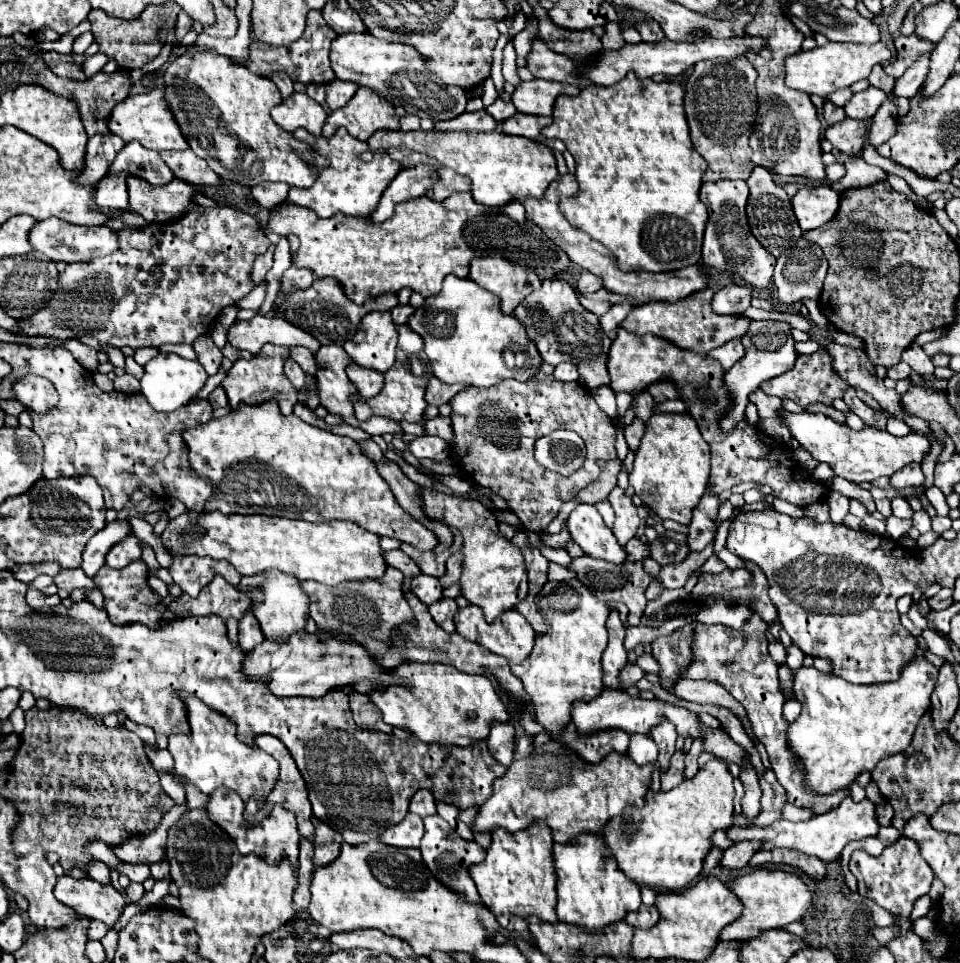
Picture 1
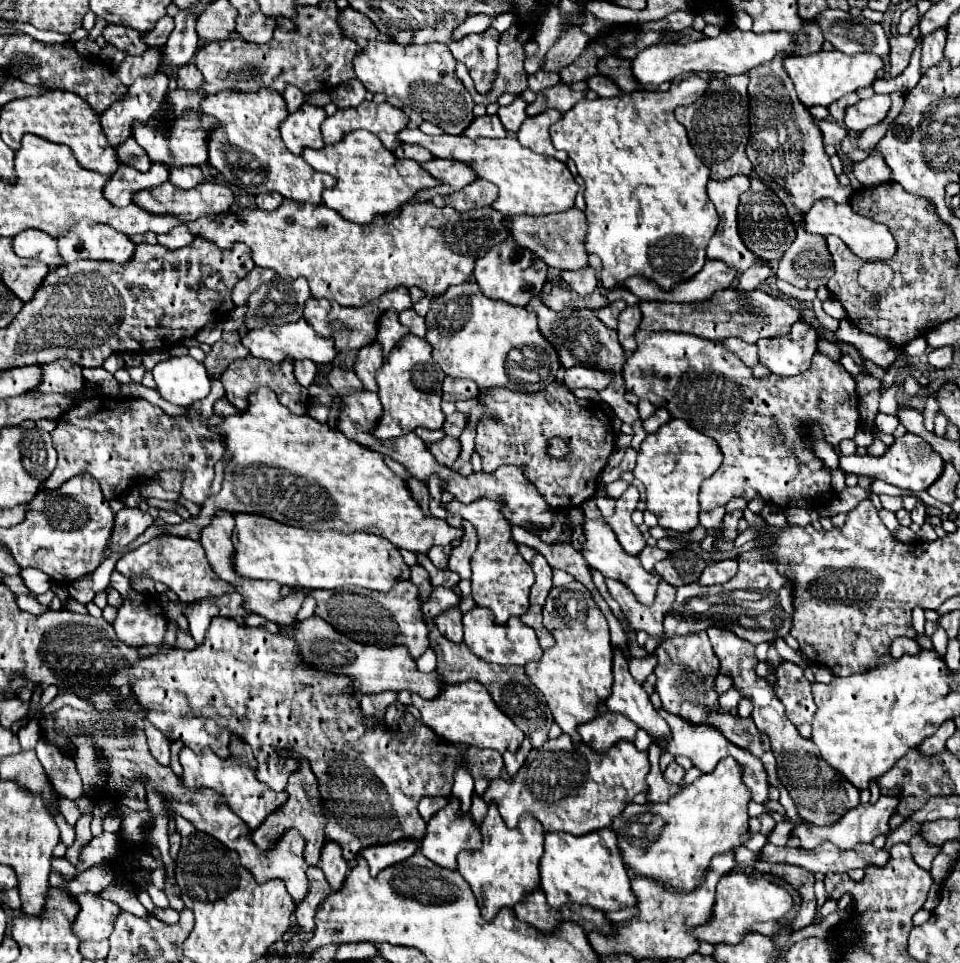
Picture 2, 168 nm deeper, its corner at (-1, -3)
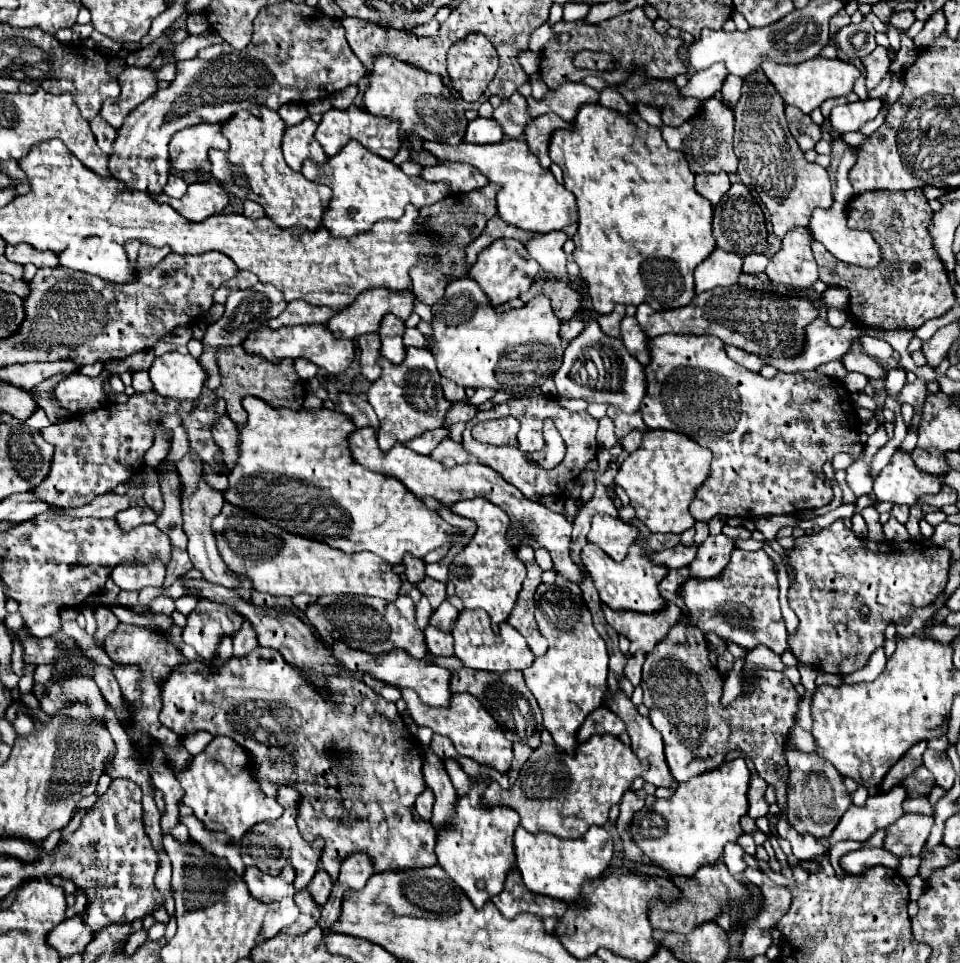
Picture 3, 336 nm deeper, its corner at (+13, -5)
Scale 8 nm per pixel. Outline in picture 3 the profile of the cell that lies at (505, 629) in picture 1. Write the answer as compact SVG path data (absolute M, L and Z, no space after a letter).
M472 609L460 611L456 621L452 623L452 637L454 637L454 655L472 669L484 669L484 671L508 671L508 669L526 669L532 661L534 655L528 649L524 637L508 623L500 625L500 631L494 633L492 629L478 629L472 625L472 621L478 621L472 617Z

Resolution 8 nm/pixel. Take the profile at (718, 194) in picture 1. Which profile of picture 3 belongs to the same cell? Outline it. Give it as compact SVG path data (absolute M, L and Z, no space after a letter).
M726 173L696 175L696 193L706 197L712 205L716 205L728 189L730 189L730 179Z

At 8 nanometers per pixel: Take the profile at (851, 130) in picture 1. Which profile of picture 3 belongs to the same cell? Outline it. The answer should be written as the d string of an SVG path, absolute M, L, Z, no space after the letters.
M786 107L786 121L790 127L790 133L796 137L802 151L814 149L818 139L822 137L820 127L810 119L810 115L800 113L796 107Z

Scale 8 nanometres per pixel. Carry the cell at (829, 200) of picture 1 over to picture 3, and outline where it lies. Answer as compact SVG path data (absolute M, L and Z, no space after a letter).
M834 203L828 209L814 209L810 215L810 225L808 225L812 237L820 241L838 261L858 265L858 267L876 267L880 263L880 245L868 231L860 229L850 229L846 225L846 205Z

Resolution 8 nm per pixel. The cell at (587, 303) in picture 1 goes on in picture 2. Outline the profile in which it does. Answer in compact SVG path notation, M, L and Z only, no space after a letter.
M616 301L614 305L606 305L596 311L596 317L610 329L616 329L618 325L618 315L626 309L626 301Z

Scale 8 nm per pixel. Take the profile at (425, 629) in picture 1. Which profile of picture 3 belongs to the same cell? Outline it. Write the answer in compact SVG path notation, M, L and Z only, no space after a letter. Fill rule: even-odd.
M434 657L432 661L436 661L436 665L440 665L440 667L448 667L448 671L452 673L452 677L450 677L452 693L466 691L466 693L472 693L474 697L478 697L478 701L486 707L486 711L502 727L508 741L526 743L532 749L536 749L540 745L540 733L544 729L542 713L540 713L540 707L538 707L534 695L526 687L520 671L512 669L512 671L504 671L498 675L498 673L488 673L488 671L478 671L478 669L466 669L456 657ZM498 681L500 681L500 687L498 687Z

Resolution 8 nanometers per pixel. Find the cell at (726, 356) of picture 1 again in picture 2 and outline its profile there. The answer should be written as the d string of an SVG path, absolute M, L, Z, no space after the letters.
M726 339L724 345L730 351L734 351L748 367L754 367L758 363L758 349L756 349L756 345L748 345L742 339Z

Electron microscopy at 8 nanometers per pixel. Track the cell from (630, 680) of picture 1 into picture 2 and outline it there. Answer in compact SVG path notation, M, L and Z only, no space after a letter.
M654 653L648 655L648 657L644 657L644 659L632 657L632 659L630 659L630 673L632 673L632 677L634 677L638 683L644 683L646 677L654 671L656 665L658 665L658 657L656 657Z

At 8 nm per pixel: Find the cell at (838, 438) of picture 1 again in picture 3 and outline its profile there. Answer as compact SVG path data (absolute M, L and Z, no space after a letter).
M896 449L890 463L874 477L874 485L876 499L912 507L920 495L940 491L940 477L916 469L910 453Z

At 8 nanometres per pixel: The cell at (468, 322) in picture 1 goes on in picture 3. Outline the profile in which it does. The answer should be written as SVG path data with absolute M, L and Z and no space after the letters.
M458 279L446 287L444 297L440 301L436 301L430 309L432 309L430 323L432 323L432 331L434 331L432 333L432 339L434 339L432 355L436 359L438 373L462 387L472 387L472 389L488 387L488 389L504 391L508 395L520 395L534 387L540 387L562 365L564 347L558 337L560 321L556 319L556 315L550 307L550 301L544 295L528 301L520 309L510 309L510 311L498 313L488 303L486 295L472 279Z

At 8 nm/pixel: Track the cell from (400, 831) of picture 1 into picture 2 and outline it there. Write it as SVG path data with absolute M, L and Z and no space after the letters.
M406 839L406 841L398 841L398 843L388 843L388 845L366 847L360 851L360 855L366 859L370 873L378 875L386 867L412 857L416 851L418 851L418 843Z

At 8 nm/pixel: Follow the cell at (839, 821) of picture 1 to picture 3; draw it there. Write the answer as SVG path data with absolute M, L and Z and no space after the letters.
M902 785L892 787L888 793L870 795L866 805L850 807L840 823L828 837L820 837L818 843L832 847L840 841L866 841L878 829L886 829L902 815L902 801L906 799L906 789Z

